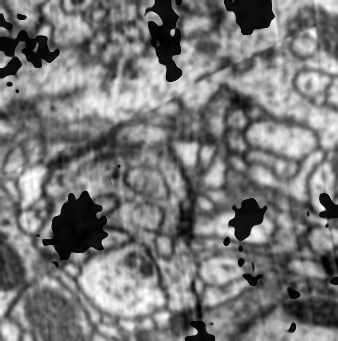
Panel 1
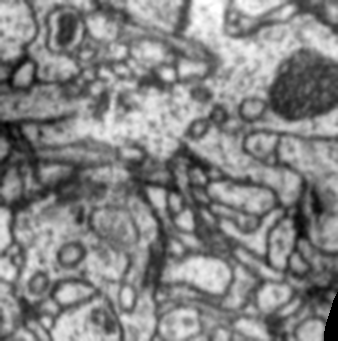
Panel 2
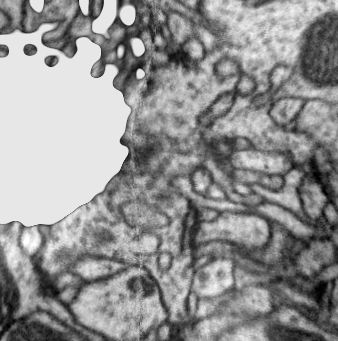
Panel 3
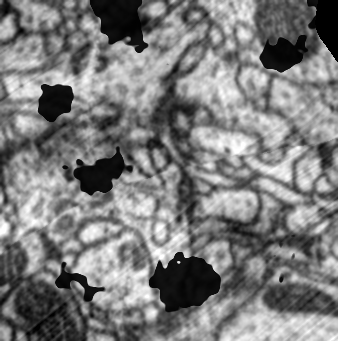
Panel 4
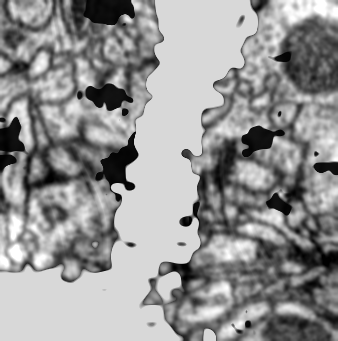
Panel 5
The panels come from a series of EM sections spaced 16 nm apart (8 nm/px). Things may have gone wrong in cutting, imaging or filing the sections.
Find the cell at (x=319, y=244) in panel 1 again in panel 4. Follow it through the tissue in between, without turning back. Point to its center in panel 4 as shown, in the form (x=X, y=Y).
(x=299, y=218)

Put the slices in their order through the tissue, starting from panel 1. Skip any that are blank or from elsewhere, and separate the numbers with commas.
1, 2, 4, 3, 5

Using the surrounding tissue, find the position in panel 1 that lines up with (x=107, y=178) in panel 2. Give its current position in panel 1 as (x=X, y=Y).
(x=142, y=137)

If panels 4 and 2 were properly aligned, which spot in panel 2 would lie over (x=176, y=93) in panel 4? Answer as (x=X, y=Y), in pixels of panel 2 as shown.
(x=190, y=152)

